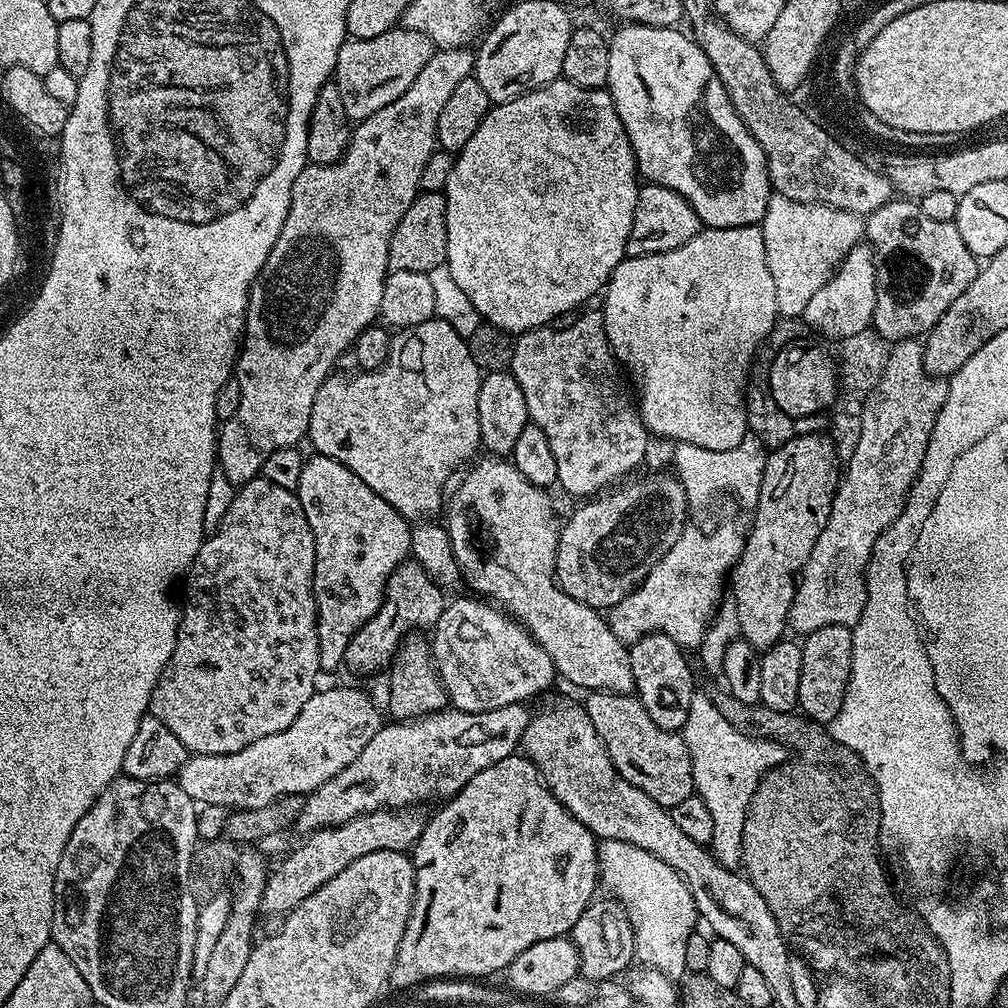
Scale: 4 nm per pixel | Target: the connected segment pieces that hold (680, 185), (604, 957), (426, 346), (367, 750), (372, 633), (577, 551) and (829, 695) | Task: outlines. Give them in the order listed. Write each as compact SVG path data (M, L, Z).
M625 23L608 40L610 78L606 85L606 91L612 95L612 101L618 110L618 118L622 118L622 126L630 138L630 146L634 150L634 158L636 159L636 171L647 183L661 184L678 194L682 194L682 198L686 198L690 202L690 206L694 206L694 214L698 214L704 228L759 225L766 214L766 206L774 195L772 183L766 170L766 158L762 154L762 146L758 146L754 134L750 134L750 130L734 110L734 106L726 94L726 86L722 86L714 66L710 66L710 58L706 58L704 51L696 45L696 41L692 39L687 31L680 31L679 27L651 28L649 24Z
M611 898L593 899L592 903L588 905L587 910L582 914L582 918L578 918L578 922L574 922L570 939L574 942L574 946L580 955L580 970L579 975L584 976L586 979L599 982L601 980L611 980L619 977L620 971L627 966L628 963L633 963L636 954L636 943L634 942L634 930L632 923L628 917L628 911Z
M433 318L420 325L399 329L393 335L390 352L384 364L372 372L360 370L355 374L357 376L352 376L349 380L344 376L336 376L337 374L329 375L328 379L322 382L322 386L314 398L314 410L310 410L308 435L314 442L317 453L326 458L334 458L334 462L342 462L342 466L346 466L346 470L358 474L358 478L362 478L362 482L366 482L366 486L370 486L370 490L374 490L374 494L378 494L378 498L390 502L390 506L394 506L394 510L398 510L398 514L405 520L420 522L425 518L435 517L432 515L439 508L441 511L445 507L446 489L449 487L448 479L451 478L452 471L463 460L469 459L468 461L471 461L477 455L475 452L479 453L482 448L480 431L478 430L478 390L480 389L482 373L480 367L474 362L474 358L470 358L467 339L460 336L458 330L454 330L454 326L450 326L450 322Z
M511 704L510 706L502 706L498 710L486 710L485 712L463 712L457 708L449 707L443 712L432 712L428 716L420 716L416 720L398 720L385 723L378 730L378 734L374 734L374 738L370 738L370 742L366 742L362 754L358 754L358 758L354 758L354 762L350 762L350 766L346 766L346 770L338 770L338 774L334 774L334 778L330 778L330 782L322 782L322 786L318 786L314 791L307 793L305 809L302 810L298 821L299 827L304 827L304 832L309 834L316 829L350 822L351 819L358 818L360 815L366 815L367 812L424 806L427 800L440 800L436 802L451 800L452 797L460 793L462 786L466 786L466 782L470 782L470 778L474 778L474 774L478 774L478 770L486 770L486 766L490 766L494 762L502 762L502 758L513 755L521 747L524 731L530 719L530 712L527 712L526 709L527 707L524 704Z
M411 558L405 560L396 567L394 574L390 574L384 591L384 601L374 614L374 618L367 620L354 634L354 638L350 638L344 651L343 667L349 668L352 672L376 672L379 668L387 669L405 636L436 627L438 618L442 618L444 613L444 592L445 589L436 584L434 578L430 578L430 574L426 574L426 570L422 570L420 564Z
M675 475L644 476L633 484L623 484L609 496L597 495L581 503L584 505L565 524L563 521L556 547L560 589L597 610L622 602L644 581L648 571L678 542L686 527L684 514L690 510Z
M822 626L802 640L802 682L798 682L798 708L808 719L830 722L842 710L850 682L852 665L852 629L846 626Z

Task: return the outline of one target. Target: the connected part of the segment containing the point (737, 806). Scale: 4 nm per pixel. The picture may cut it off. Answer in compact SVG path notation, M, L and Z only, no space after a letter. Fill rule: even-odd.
M700 695L692 697L682 735L693 762L695 795L706 802L710 818L714 818L711 851L720 863L735 869L741 863L742 830L750 798L755 794L764 773L785 763L786 748L775 740L747 736L734 730L734 726L730 726L730 722L726 722L726 718L718 714L711 695Z

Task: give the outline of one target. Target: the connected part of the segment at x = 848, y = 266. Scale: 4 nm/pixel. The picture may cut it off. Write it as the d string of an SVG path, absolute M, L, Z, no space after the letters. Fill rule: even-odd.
M861 242L850 249L832 277L817 290L814 298L806 302L803 321L809 329L839 342L852 334L872 328L872 315L876 301L876 256L867 243Z

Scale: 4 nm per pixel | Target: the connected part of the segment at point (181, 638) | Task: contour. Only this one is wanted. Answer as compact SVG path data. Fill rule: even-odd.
M262 475L254 477L250 482L239 485L236 489L234 502L230 502L230 510L226 510L226 518L222 518L222 522L218 527L205 539L204 544L200 547L198 554L194 558L194 562L188 567L186 579L182 584L182 589L184 588L184 600L182 596L180 625L178 626L178 638L174 646L174 654L170 654L170 662L166 662L166 666L162 670L162 674L152 691L151 715L156 716L158 722L165 724L170 730L170 734L174 734L174 738L178 738L178 742L182 742L182 746L187 748L189 753L198 756L202 754L234 754L234 750L242 750L244 747L250 746L250 742L258 742L258 738L267 738L269 734L278 734L282 730L286 730L286 726L290 726L290 722L294 722L294 718L298 718L298 710L302 710L302 706L306 706L309 698L318 691L316 675L321 675L322 669L320 667L320 651L318 650L318 630L316 629L316 595L312 592L312 575L314 574L315 565L316 547L314 546L314 534L310 530L310 522L306 522L306 510L302 510L302 502L297 498L295 491L286 486L277 486L276 483L270 482Z

